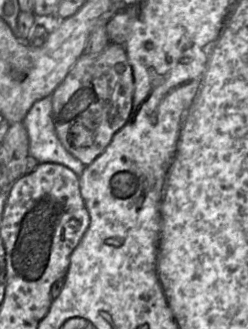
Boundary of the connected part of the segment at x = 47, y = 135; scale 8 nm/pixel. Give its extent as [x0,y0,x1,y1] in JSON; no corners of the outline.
[23,96,86,177]

